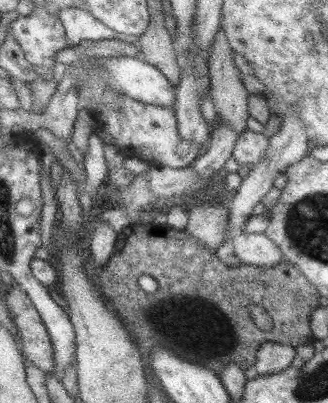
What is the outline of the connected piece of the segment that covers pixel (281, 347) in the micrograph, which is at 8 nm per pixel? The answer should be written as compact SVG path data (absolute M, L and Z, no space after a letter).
M265 342L256 351L254 366L259 375L269 375L288 368L296 355L296 347L289 344Z

